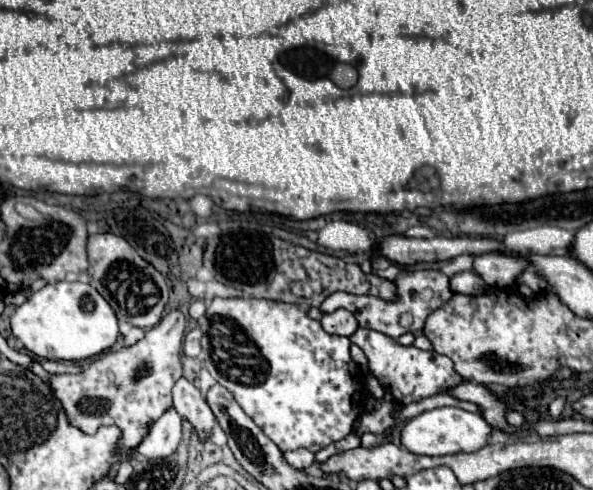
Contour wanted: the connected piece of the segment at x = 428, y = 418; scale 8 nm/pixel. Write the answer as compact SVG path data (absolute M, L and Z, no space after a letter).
M445 406L411 418L401 430L401 444L413 454L443 456L443 454L475 452L487 444L489 436L491 436L491 426L483 420L481 414L471 414L463 408Z

